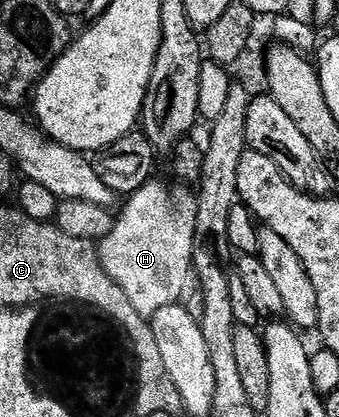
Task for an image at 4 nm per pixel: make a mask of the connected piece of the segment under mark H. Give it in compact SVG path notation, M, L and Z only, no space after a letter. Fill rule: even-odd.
M153 179L125 201L112 230L99 242L98 252L105 271L126 291L134 311L151 319L162 307L177 304L185 296L188 281L190 285L196 198L180 187L171 193L159 179Z

